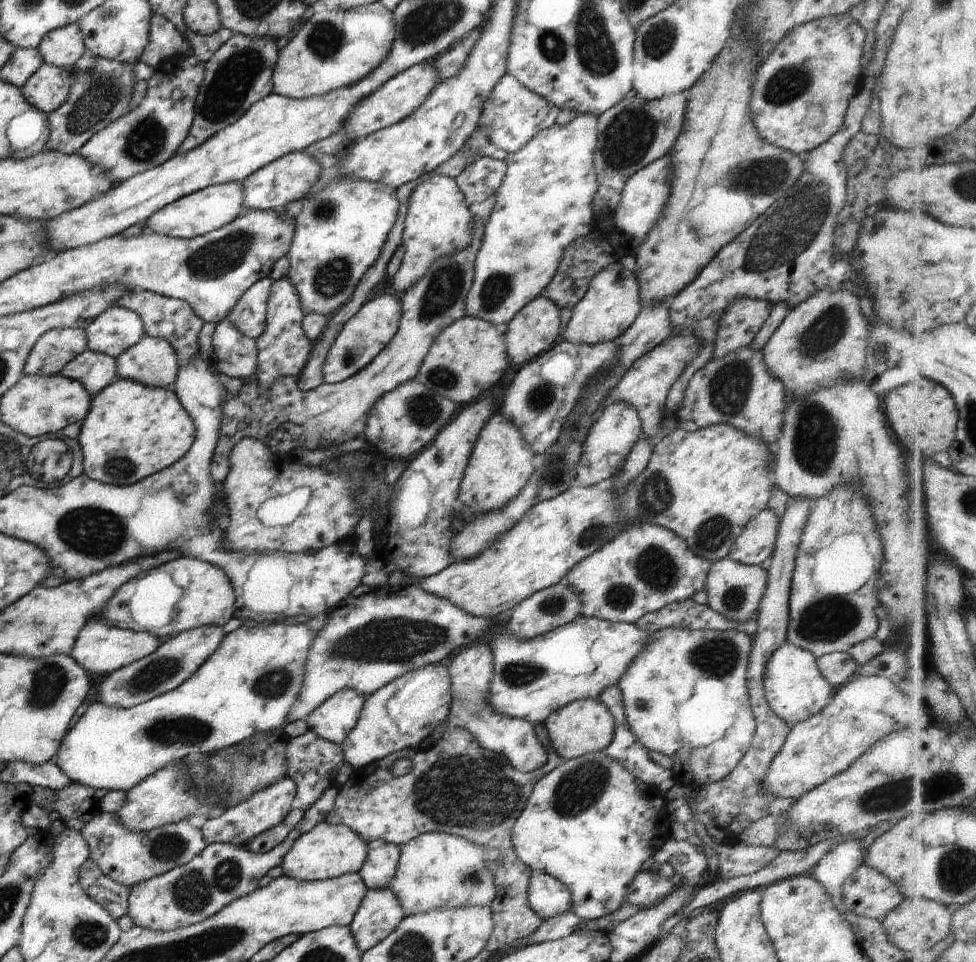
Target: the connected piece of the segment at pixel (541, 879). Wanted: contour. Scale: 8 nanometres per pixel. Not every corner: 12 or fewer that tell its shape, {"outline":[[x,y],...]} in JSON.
{"outline":[[532,871],[527,888],[541,920],[568,912],[569,890],[549,874]]}

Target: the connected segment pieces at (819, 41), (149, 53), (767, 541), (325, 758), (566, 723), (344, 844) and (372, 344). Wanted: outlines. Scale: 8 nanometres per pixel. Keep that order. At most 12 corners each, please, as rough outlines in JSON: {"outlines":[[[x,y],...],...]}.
{"outlines":[[[791,28],[754,74],[766,142],[798,155],[838,132],[865,30]],[[160,13],[150,19],[140,62],[156,69],[192,56],[190,43]],[[764,509],[736,537],[729,557],[761,565],[773,556],[778,522]],[[308,730],[289,738],[300,809],[335,783],[343,748]],[[598,699],[555,710],[544,722],[564,759],[603,751],[612,713]],[[324,821],[300,835],[283,874],[323,881],[358,873],[367,842]],[[382,294],[344,324],[324,383],[366,368],[398,332],[401,303]]]}

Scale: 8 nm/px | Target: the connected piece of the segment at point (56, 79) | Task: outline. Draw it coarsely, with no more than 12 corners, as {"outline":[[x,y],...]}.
{"outline":[[44,63],[21,91],[44,114],[60,108],[73,71]]}

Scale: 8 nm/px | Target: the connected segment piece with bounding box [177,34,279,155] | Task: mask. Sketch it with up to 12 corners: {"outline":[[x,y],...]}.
{"outline":[[232,36],[205,62],[184,155],[272,93],[279,51]]}

